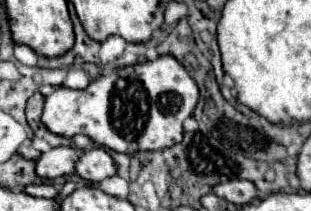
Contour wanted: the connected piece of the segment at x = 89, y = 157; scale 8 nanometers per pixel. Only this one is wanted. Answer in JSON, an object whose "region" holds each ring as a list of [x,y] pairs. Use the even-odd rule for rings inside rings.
{"region":[[[94,148],[80,154],[74,172],[86,182],[102,182],[104,178],[116,174],[116,164],[106,150]]]}

